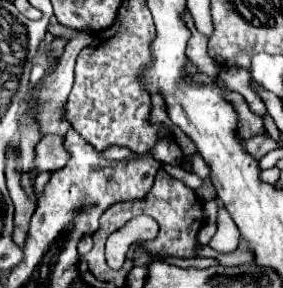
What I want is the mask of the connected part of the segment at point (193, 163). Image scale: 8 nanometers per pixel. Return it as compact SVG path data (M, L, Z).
M198 153L190 155L190 171L196 173L200 179L208 177L208 169L204 169L204 159Z

